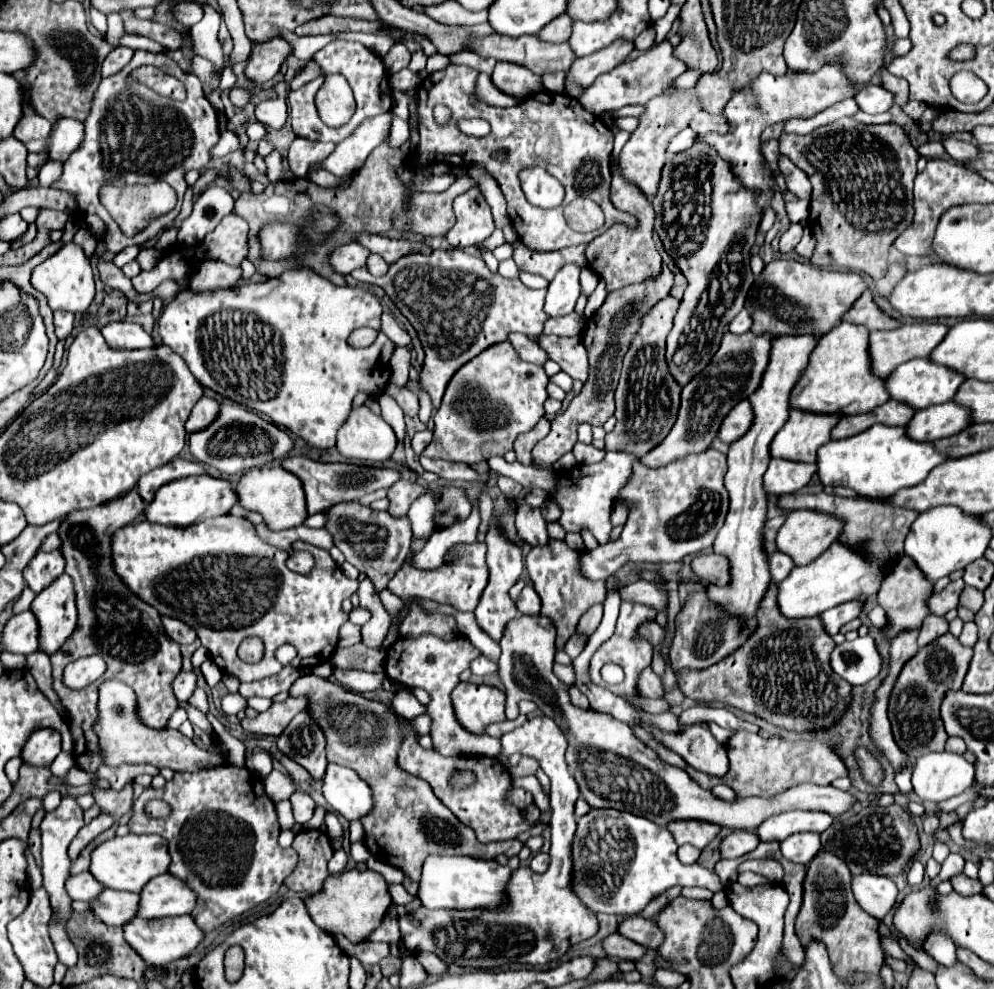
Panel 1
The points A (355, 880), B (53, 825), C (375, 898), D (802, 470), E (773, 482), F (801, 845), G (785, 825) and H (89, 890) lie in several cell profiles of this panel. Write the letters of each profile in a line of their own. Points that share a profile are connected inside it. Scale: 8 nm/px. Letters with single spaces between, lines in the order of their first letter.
A C
B
D E
F
G
H

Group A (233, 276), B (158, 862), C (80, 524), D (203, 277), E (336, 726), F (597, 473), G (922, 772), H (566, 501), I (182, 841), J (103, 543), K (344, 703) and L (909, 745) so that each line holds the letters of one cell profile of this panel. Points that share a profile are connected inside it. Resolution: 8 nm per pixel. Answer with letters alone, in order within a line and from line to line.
A D
B
C J
E K
F H
G
I
L

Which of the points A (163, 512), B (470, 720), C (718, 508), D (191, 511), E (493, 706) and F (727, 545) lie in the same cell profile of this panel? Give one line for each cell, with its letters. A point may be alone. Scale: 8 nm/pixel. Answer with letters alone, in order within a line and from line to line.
A D
B E
C
F

